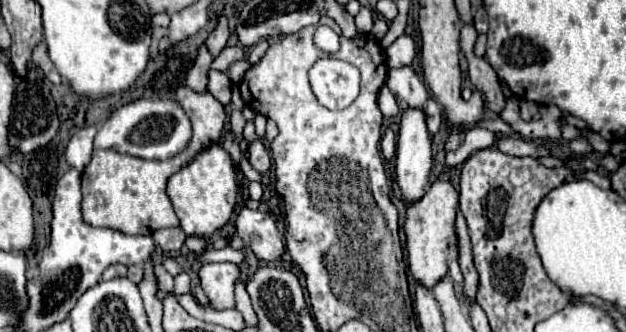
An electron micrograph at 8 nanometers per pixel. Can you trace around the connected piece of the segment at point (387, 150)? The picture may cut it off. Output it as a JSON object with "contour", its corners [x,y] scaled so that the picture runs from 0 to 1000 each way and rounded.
{"contour":[[[620,380],[613,410],[610,410],[610,464],[617,482],[623,482],[629,470],[629,452],[633,452],[633,416],[629,416],[629,398],[626,386]]]}

